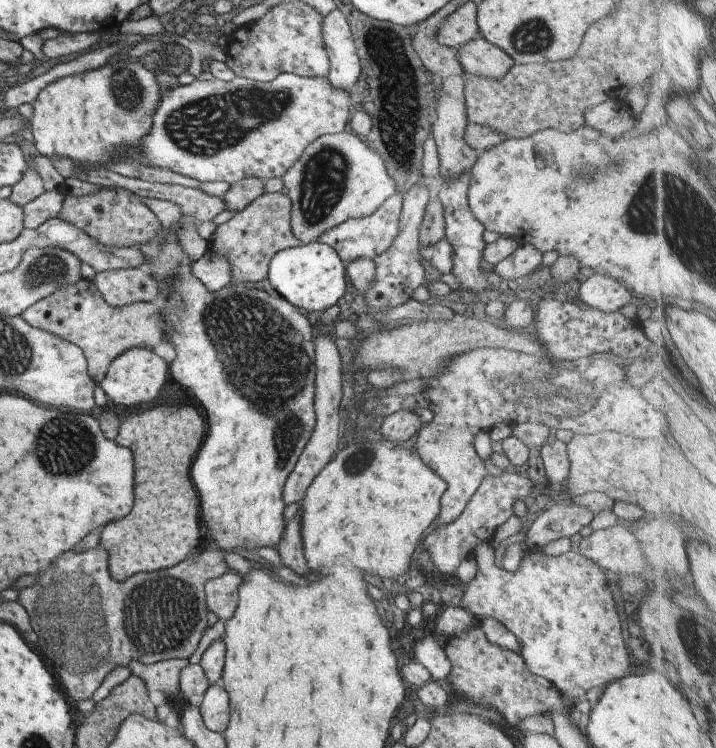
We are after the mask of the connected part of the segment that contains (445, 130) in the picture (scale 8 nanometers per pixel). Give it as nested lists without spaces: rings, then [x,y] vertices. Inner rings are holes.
[[[444,93],[438,96],[436,121],[431,127],[438,149],[439,174],[442,180],[458,178],[476,162],[478,153],[464,142],[468,123],[465,103],[461,99]]]

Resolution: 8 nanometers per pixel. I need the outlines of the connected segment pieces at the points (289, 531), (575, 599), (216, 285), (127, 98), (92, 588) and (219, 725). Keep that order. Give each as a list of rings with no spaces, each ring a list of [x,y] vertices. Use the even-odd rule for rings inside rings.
[[[300,513],[294,516],[294,520],[286,523],[284,534],[278,543],[278,554],[280,555],[281,564],[286,564],[300,576],[308,572],[306,560],[304,560],[304,550],[302,550],[302,522],[300,522]]]
[[[488,541],[479,543],[474,550],[478,570],[476,576],[466,584],[467,588],[458,608],[470,612],[478,620],[492,617],[512,634],[516,634],[524,664],[530,668],[532,674],[551,682],[563,697],[570,700],[571,708],[585,698],[588,690],[604,688],[634,670],[634,663],[623,639],[625,631],[618,618],[616,604],[606,586],[606,582],[609,584],[611,580],[605,575],[604,568],[600,568],[580,552],[570,550],[560,556],[548,556],[543,549],[536,548],[528,549],[519,568],[512,572],[495,566],[494,552],[494,545]]]
[[[212,250],[190,266],[192,274],[210,290],[216,292],[232,280],[232,266],[224,256],[214,254]]]
[[[113,58],[104,66],[59,78],[44,87],[32,102],[32,128],[27,133],[37,152],[48,158],[70,158],[76,164],[74,172],[80,174],[108,166],[110,162],[126,161],[128,150],[135,150],[135,159],[144,159],[139,148],[140,140],[150,132],[152,116],[162,101],[156,75],[145,65],[142,60]]]
[[[102,548],[98,550],[82,550],[82,552],[66,552],[62,556],[56,558],[56,562],[52,562],[46,570],[36,572],[34,574],[34,588],[24,588],[20,590],[20,604],[24,606],[28,613],[32,630],[39,638],[40,654],[48,655],[48,660],[52,660],[52,668],[55,668],[55,674],[59,681],[60,687],[64,693],[67,693],[73,700],[79,702],[80,700],[88,700],[92,698],[92,694],[98,690],[100,684],[104,682],[104,678],[114,669],[120,666],[130,665],[132,661],[140,662],[140,664],[156,664],[157,662],[164,662],[165,660],[186,660],[194,654],[197,644],[202,638],[204,630],[208,626],[208,618],[206,616],[208,608],[206,606],[206,594],[204,594],[204,586],[208,580],[224,576],[226,573],[232,572],[226,563],[226,559],[220,549],[217,550],[196,550],[192,552],[186,560],[171,566],[167,569],[154,571],[146,574],[135,574],[126,580],[126,582],[116,582],[112,580],[110,571],[108,570],[108,561],[106,552]]]
[[[210,685],[205,694],[198,699],[204,722],[214,732],[224,732],[230,722],[230,700],[228,692],[220,686]]]

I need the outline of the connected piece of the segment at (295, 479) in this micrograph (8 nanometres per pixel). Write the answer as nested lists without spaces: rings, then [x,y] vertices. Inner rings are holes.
[[[318,336],[318,339],[314,341],[314,366],[316,366],[314,414],[316,414],[316,424],[314,424],[314,430],[312,430],[312,436],[310,436],[308,444],[305,444],[296,466],[286,479],[284,485],[285,506],[302,502],[302,498],[306,496],[308,487],[312,484],[314,478],[334,458],[338,449],[338,439],[342,436],[342,432],[339,430],[340,416],[338,414],[342,400],[342,368],[344,368],[344,362],[342,362],[342,356],[340,356],[338,346],[336,346],[334,340],[330,340],[328,336]]]

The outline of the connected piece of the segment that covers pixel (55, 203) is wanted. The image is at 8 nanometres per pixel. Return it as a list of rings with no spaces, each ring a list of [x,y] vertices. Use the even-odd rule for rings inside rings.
[[[61,189],[54,191],[44,191],[42,196],[38,196],[26,204],[23,208],[23,228],[35,229],[48,219],[58,217],[58,212],[62,208]]]

